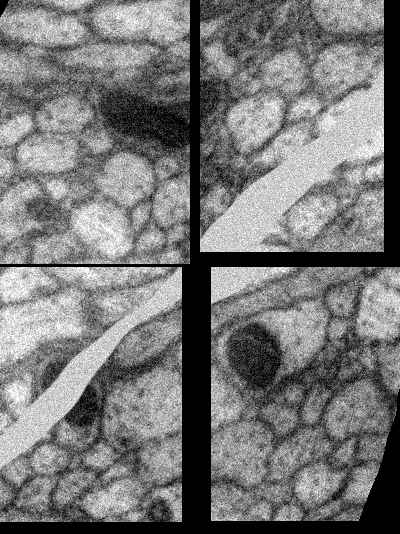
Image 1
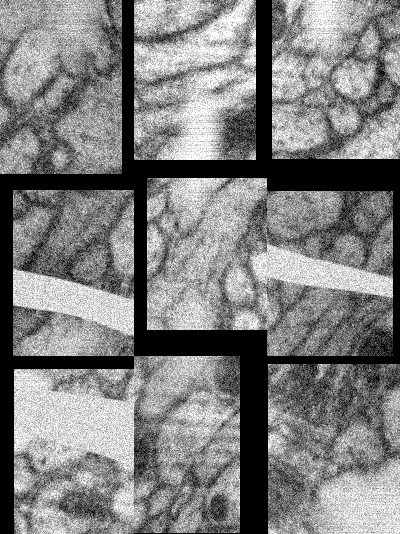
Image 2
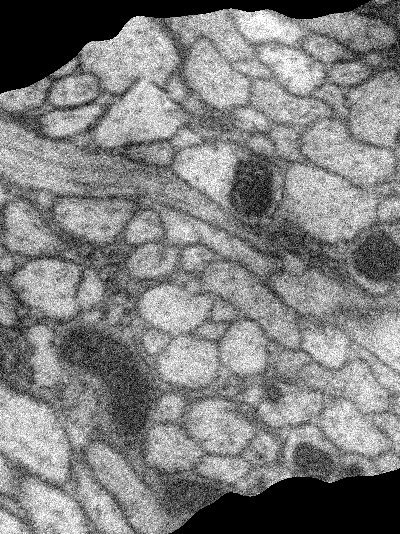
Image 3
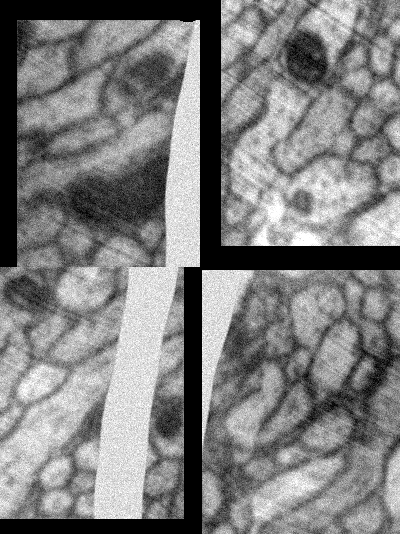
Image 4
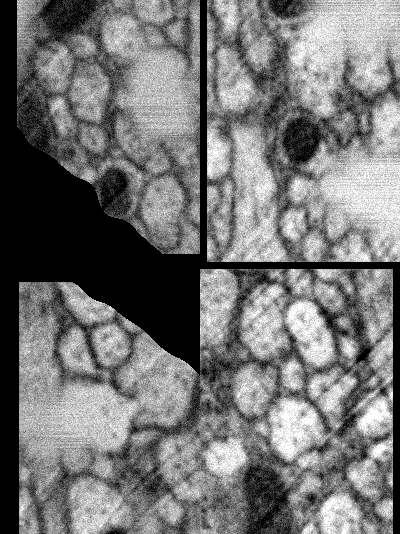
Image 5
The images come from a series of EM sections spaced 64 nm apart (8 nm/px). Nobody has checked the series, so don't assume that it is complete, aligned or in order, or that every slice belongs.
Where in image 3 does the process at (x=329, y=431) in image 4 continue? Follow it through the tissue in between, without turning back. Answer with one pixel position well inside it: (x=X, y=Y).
(x=97, y=217)

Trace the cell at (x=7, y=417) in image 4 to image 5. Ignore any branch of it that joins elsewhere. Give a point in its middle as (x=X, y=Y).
(x=224, y=223)

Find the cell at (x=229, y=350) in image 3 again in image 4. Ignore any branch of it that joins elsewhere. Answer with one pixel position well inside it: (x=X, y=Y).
(x=83, y=287)

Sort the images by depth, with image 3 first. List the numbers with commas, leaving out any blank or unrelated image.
3, 5, 1, 2, 4

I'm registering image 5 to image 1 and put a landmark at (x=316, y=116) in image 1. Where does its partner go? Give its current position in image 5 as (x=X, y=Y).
(x=309, y=371)

